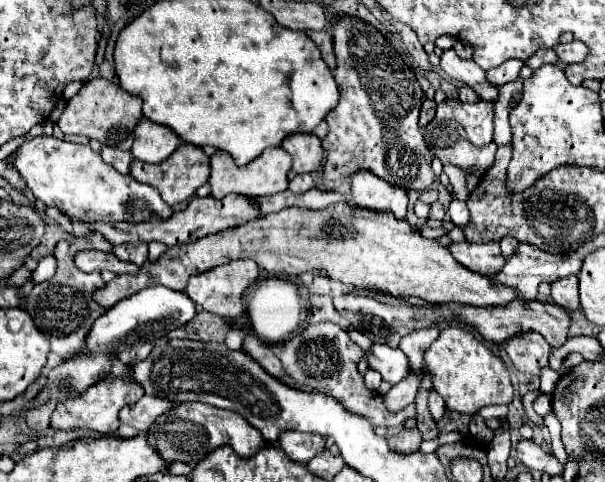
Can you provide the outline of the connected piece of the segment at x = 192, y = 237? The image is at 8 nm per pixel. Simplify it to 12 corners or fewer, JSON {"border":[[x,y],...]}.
{"border":[[193,197],[145,223],[93,225],[111,245],[167,247],[257,219],[249,197]]}

